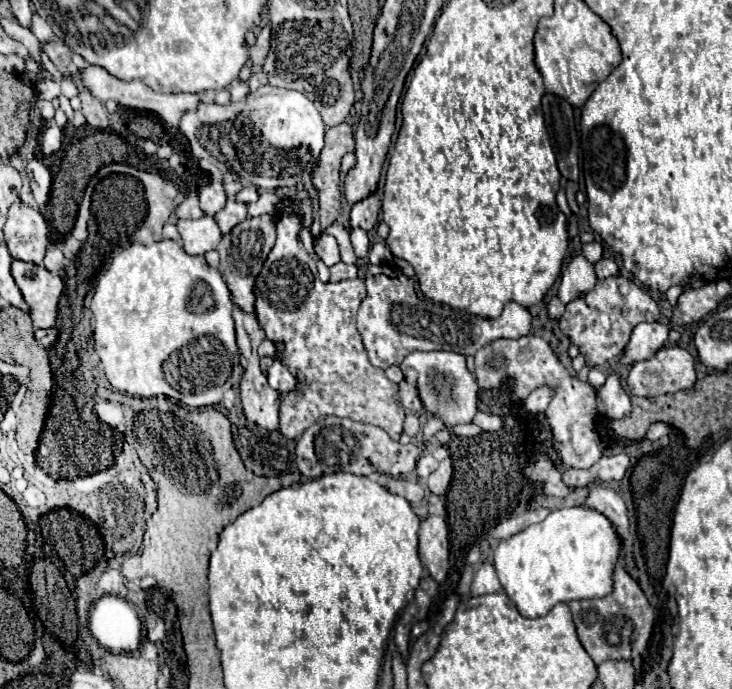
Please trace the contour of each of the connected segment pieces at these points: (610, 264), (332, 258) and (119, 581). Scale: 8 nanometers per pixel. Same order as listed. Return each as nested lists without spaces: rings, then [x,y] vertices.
[[[602,258],[594,265],[594,269],[598,279],[606,279],[620,275],[617,264],[609,258]]]
[[[322,233],[316,241],[314,241],[314,249],[318,253],[318,257],[326,263],[326,265],[334,265],[340,261],[340,251],[338,251],[338,243],[332,235]]]
[[[108,569],[108,571],[104,573],[102,587],[104,587],[106,593],[122,593],[124,579],[122,579],[122,575],[120,575],[116,569]]]

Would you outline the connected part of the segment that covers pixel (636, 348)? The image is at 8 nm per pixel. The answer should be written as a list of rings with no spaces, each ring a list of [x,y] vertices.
[[[656,321],[656,323],[640,323],[636,331],[632,331],[632,339],[624,351],[622,363],[636,363],[650,359],[668,339],[670,325],[668,321]]]

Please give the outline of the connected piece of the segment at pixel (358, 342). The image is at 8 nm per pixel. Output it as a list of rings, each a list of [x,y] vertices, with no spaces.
[[[282,211],[276,219],[276,245],[270,251],[264,269],[256,279],[256,319],[264,327],[266,337],[282,347],[280,361],[296,377],[296,389],[280,397],[280,433],[286,439],[298,439],[312,423],[326,415],[350,417],[352,421],[372,423],[382,427],[394,441],[402,435],[402,415],[404,407],[398,405],[398,385],[392,383],[386,373],[374,367],[364,351],[360,333],[356,329],[356,311],[366,297],[366,287],[362,279],[352,279],[344,283],[322,283],[318,279],[316,263],[298,239],[302,229],[302,219],[296,213]]]

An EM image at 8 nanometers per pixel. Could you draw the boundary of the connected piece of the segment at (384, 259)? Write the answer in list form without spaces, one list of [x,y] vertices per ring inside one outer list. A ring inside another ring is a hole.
[[[372,245],[368,259],[370,259],[370,265],[394,265],[394,257],[384,245]]]

